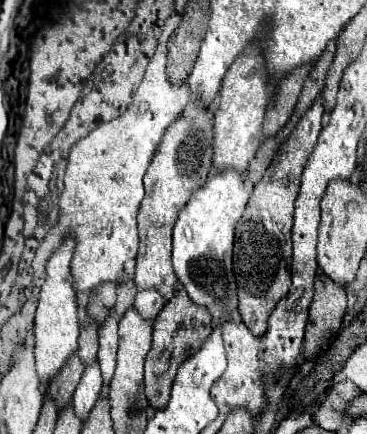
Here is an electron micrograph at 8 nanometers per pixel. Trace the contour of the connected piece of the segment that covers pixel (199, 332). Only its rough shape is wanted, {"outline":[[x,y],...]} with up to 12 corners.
{"outline":[[185,288],[153,322],[145,396],[165,408],[177,368],[211,332]]}

